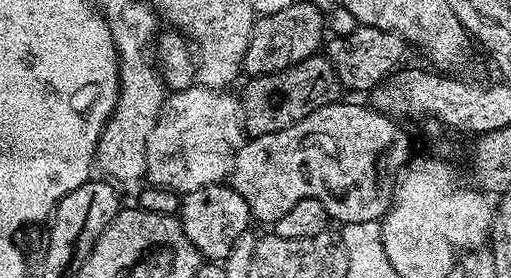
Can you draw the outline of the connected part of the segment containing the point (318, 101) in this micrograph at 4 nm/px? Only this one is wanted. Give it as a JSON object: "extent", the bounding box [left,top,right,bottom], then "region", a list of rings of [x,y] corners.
{"extent":[239,55,343,137],"region":[[[325,55],[308,57],[278,73],[249,77],[246,82],[245,90],[239,93],[239,100],[245,116],[246,134],[254,137],[283,131],[311,115],[311,111],[319,111],[319,107],[331,105],[343,97],[339,75]]]}

